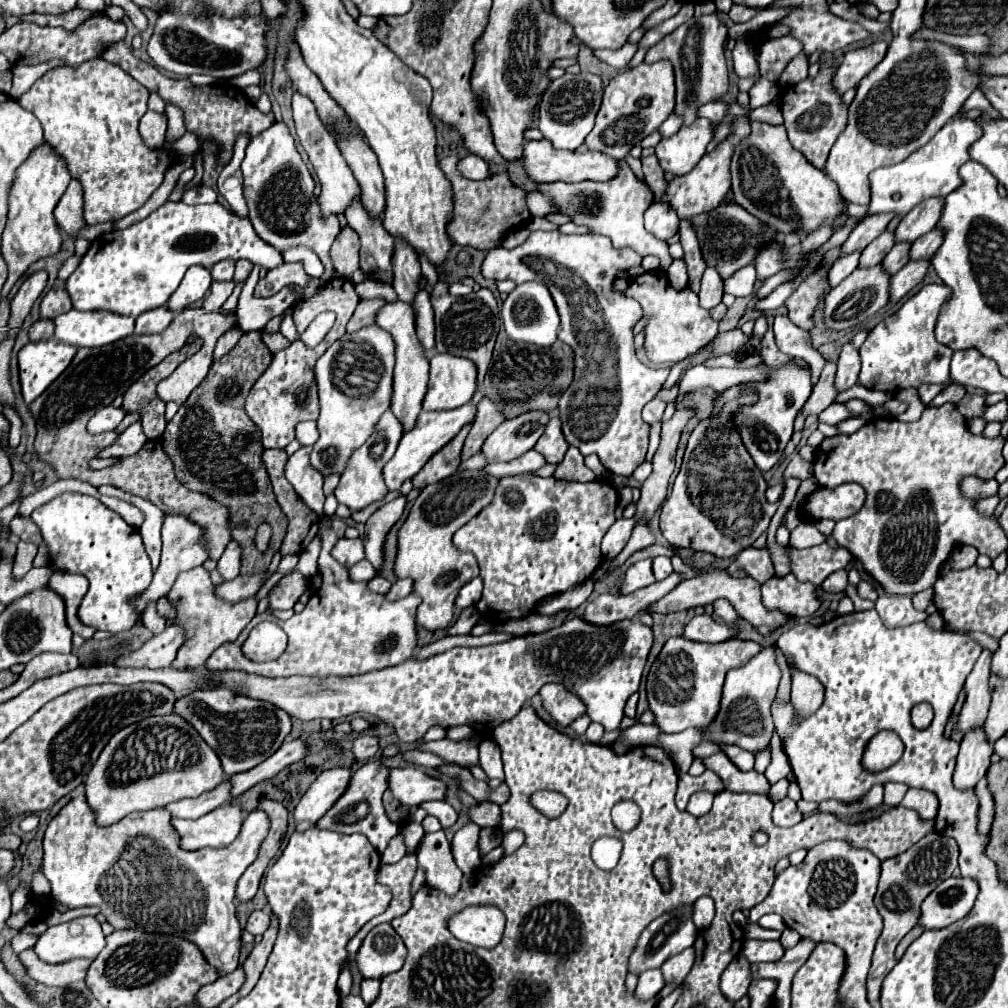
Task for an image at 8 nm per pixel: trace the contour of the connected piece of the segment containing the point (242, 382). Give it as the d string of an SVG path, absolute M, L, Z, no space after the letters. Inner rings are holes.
M244 333L234 349L230 349L224 357L212 363L206 379L180 405L178 413L166 425L162 437L164 451L170 455L176 469L176 477L182 481L182 485L230 507L234 525L232 539L240 541L244 553L242 573L264 573L274 553L280 551L288 527L288 519L276 503L270 477L262 463L264 447L260 429L244 413L244 399L256 379L268 369L270 361L272 353L262 343L260 333ZM256 517L258 525L268 523L272 527L272 541L266 553L256 551L254 545ZM238 523L246 523L246 527L238 529Z

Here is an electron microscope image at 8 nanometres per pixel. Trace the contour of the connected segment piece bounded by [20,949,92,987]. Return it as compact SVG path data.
M34 949L22 951L20 961L24 963L24 967L32 979L36 979L44 985L50 985L50 987L64 987L64 985L70 985L74 981L82 981L86 977L90 963L92 963L92 959L78 957L74 961L50 965L50 963L40 961Z

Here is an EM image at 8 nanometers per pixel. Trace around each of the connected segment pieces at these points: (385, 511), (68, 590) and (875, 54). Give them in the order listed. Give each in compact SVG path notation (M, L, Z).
M398 497L386 505L382 505L376 513L370 515L364 529L364 553L366 559L374 565L376 571L384 567L384 543L388 531L394 527L394 523L402 517L406 505L406 497Z
M54 571L54 575L50 577L50 585L58 593L62 593L62 597L64 597L64 603L66 603L66 619L68 619L68 625L70 625L72 633L76 633L76 635L80 635L84 639L90 639L96 633L96 629L84 625L78 619L80 601L84 599L84 595L88 591L88 579L84 575L76 575L76 573Z
M876 41L868 47L852 49L844 55L842 65L838 67L838 73L834 77L834 87L838 93L844 93L852 87L856 87L866 73L870 73L886 55L888 43L886 41Z

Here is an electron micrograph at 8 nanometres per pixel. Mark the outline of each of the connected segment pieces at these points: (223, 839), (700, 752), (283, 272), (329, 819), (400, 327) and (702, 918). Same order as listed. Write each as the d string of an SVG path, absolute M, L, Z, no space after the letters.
M228 803L198 819L172 819L172 829L180 837L184 851L198 851L204 847L226 847L232 843L242 827L242 807Z
M703 742L693 750L693 755L695 757L709 757L714 753L721 752L720 747L717 744L711 742Z
M284 263L272 271L268 271L268 275L264 279L258 281L254 296L255 297L272 297L276 295L282 287L296 283L305 289L305 298L309 299L320 291L320 287L324 284L322 279L315 277L308 277L302 269L300 263Z
M374 759L362 765L354 771L354 777L350 781L350 787L346 789L344 797L326 813L326 817L320 819L316 825L318 829L330 829L340 833L364 833L370 843L376 847L378 853L382 853L388 845L388 841L398 833L398 825L392 825L388 817L384 817L384 805L382 805L382 793L388 789L388 775L390 767L386 767L382 761Z
M402 301L386 303L384 309L380 309L380 317L376 317L376 325L386 329L396 343L396 369L394 369L394 395L392 395L392 413L402 423L404 433L412 431L416 427L418 415L422 411L422 401L428 391L428 375L430 375L430 361L426 357L426 351L416 337L414 329L414 313L404 305Z
M700 897L694 903L694 923L698 927L710 927L712 919L714 919L714 901L710 897Z

